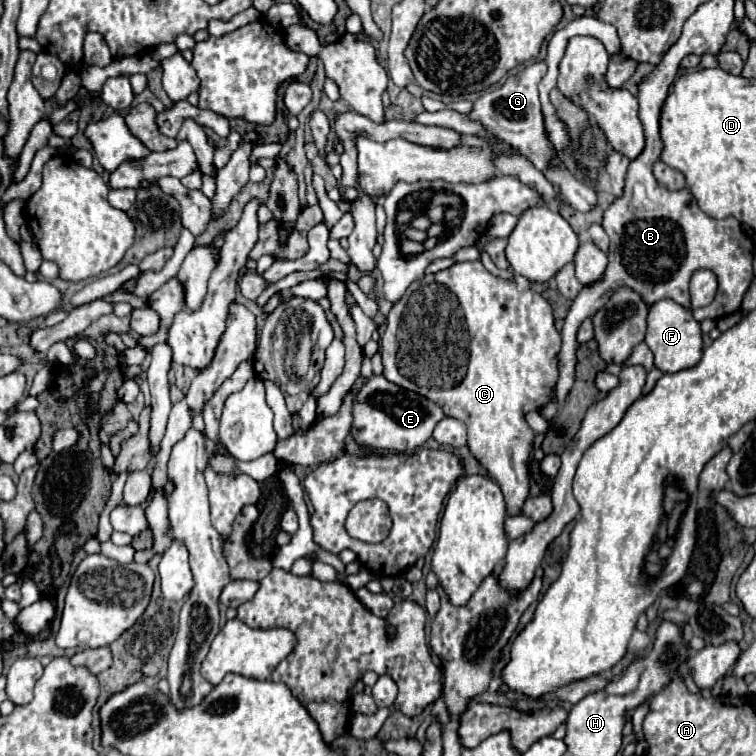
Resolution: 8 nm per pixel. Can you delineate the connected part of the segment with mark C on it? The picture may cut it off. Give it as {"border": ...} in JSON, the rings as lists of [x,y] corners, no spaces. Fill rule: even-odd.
{"border":[[[474,260],[474,262],[456,262],[452,264],[450,268],[442,270],[442,272],[436,272],[428,278],[422,278],[418,282],[414,282],[406,294],[392,306],[390,314],[388,314],[388,320],[386,320],[386,332],[380,340],[380,354],[382,354],[382,362],[384,362],[384,378],[388,378],[388,382],[404,388],[404,390],[412,390],[420,396],[426,396],[430,400],[434,400],[436,404],[444,406],[446,408],[446,414],[464,422],[467,430],[467,446],[470,448],[470,452],[486,466],[486,470],[490,472],[490,476],[500,484],[502,488],[502,494],[504,494],[504,500],[506,500],[506,506],[508,506],[508,512],[510,514],[518,514],[524,500],[528,498],[528,456],[530,456],[530,450],[532,450],[532,440],[534,440],[534,430],[526,424],[524,420],[524,414],[528,410],[538,410],[542,404],[550,402],[550,398],[554,396],[552,394],[552,388],[556,384],[556,354],[560,350],[560,332],[554,328],[554,318],[552,318],[552,308],[550,304],[534,290],[526,290],[526,292],[520,292],[516,288],[516,282],[514,280],[502,280],[502,278],[496,278],[492,276],[482,260]]]}

